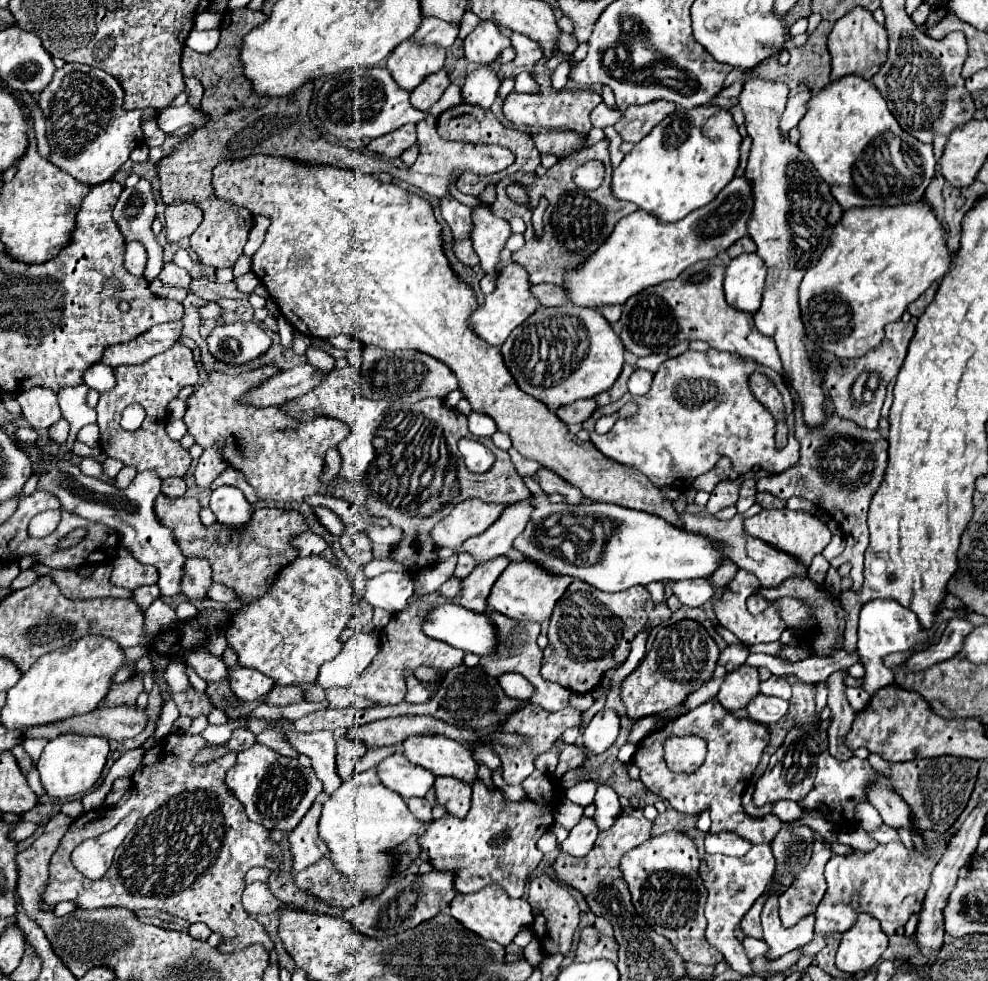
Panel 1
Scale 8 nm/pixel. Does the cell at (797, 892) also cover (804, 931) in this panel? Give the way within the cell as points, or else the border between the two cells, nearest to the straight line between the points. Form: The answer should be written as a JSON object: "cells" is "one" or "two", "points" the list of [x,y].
{"cells":"two","points":[[783,890],[778,899],[778,911],[780,921],[784,927],[793,927],[804,917],[815,916]]}

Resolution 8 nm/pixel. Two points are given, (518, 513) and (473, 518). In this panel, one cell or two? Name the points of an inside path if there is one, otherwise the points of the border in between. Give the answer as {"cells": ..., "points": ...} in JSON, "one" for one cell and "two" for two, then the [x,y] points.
{"cells":"two","points":[[439,548],[452,548],[455,550],[466,539],[481,535],[488,527],[497,522],[504,509],[509,507],[509,504]]}

